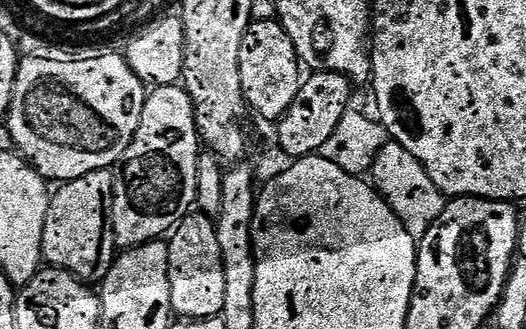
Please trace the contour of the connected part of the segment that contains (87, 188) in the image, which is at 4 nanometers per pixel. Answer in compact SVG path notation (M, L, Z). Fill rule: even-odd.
M100 168L78 180L60 185L52 193L43 232L43 260L46 265L62 268L78 280L104 281L115 259L113 235L113 198L115 176L110 169Z

